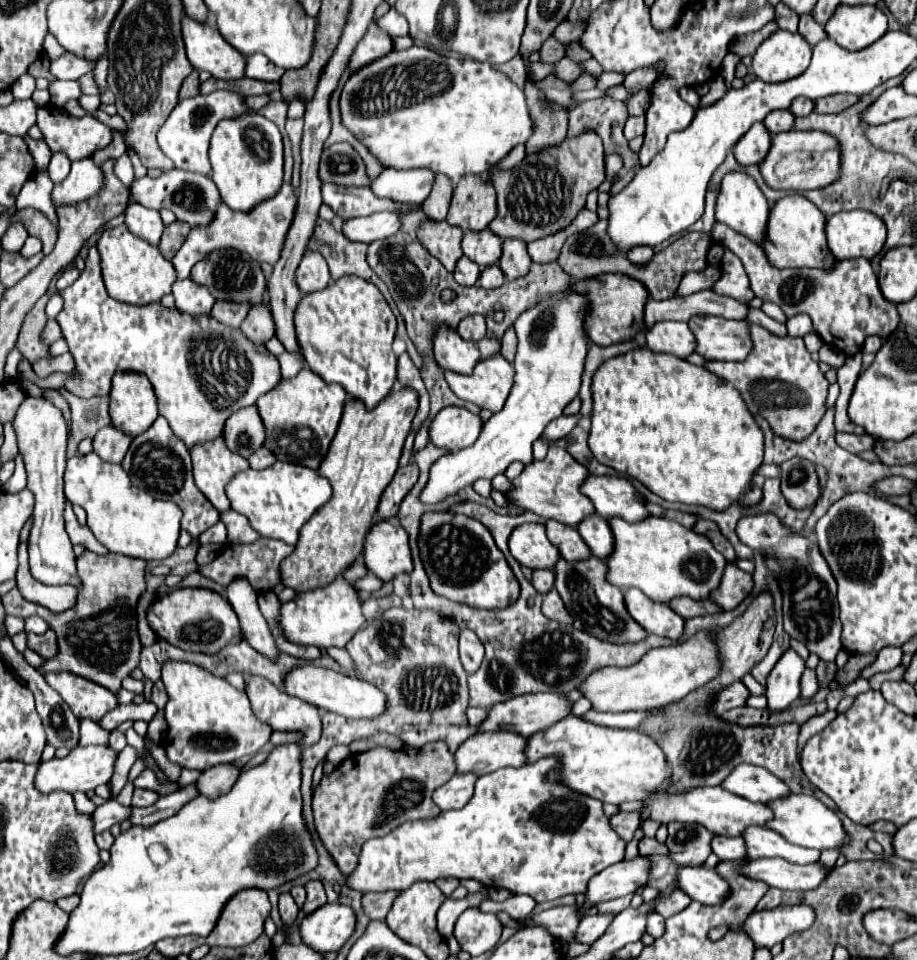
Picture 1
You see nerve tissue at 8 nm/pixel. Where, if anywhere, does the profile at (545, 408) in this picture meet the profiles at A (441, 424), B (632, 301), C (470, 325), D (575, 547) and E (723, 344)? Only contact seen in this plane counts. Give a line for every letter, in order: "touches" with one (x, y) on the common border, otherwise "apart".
A: touches (471, 443)
B: touches (589, 313)
C: apart
D: apart
E: apart

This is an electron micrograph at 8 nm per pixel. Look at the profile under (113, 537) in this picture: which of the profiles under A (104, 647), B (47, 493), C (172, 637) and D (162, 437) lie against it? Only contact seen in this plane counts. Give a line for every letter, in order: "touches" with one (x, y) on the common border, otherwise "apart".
A: touches (127, 556)
B: touches (63, 479)
C: apart
D: touches (152, 495)

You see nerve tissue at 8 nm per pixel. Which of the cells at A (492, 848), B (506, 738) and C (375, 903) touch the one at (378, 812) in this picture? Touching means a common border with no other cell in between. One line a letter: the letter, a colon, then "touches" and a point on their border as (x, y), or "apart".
A: touches (386, 834)
B: touches (454, 764)
C: apart

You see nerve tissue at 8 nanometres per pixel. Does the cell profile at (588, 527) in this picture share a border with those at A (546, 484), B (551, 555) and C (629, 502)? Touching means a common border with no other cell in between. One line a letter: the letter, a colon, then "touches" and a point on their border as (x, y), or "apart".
A: touches (584, 518)
B: apart
C: touches (602, 516)

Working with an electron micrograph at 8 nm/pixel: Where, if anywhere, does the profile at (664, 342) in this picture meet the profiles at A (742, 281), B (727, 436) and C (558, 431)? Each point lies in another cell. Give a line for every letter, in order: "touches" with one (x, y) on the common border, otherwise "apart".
A: apart
B: touches (665, 353)
C: apart

